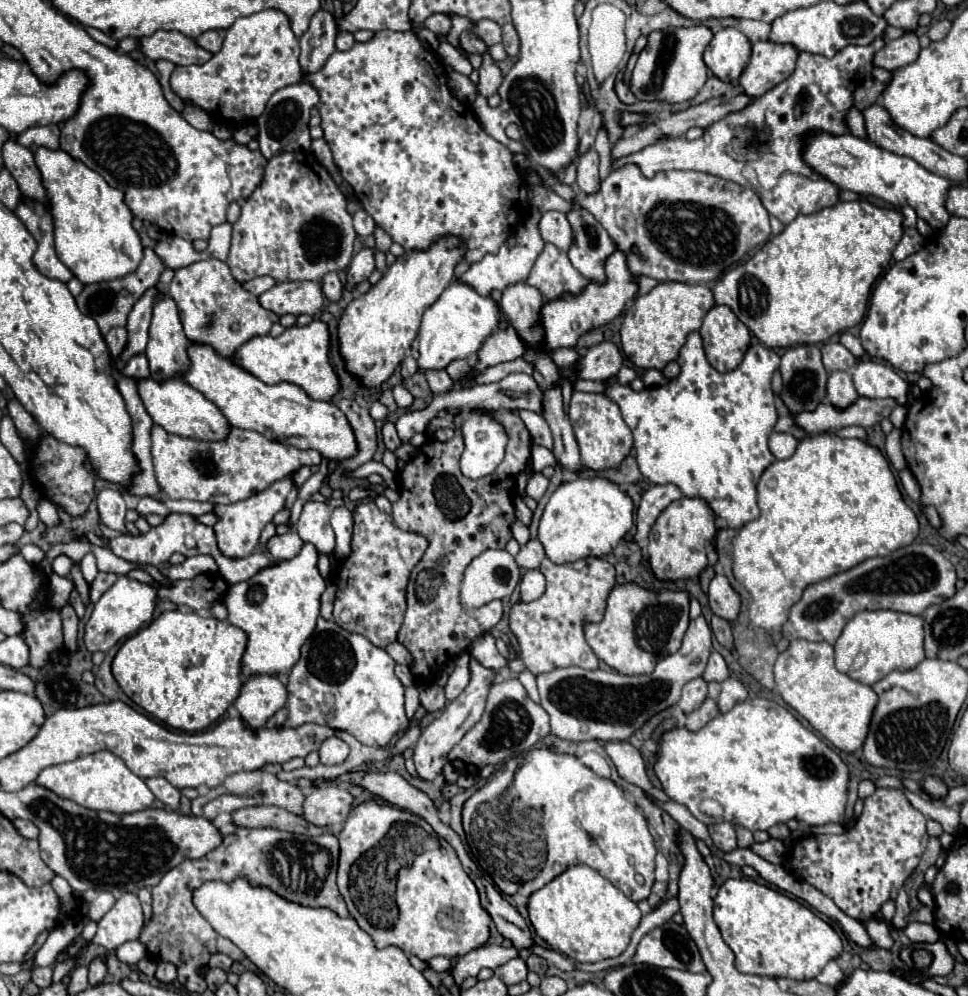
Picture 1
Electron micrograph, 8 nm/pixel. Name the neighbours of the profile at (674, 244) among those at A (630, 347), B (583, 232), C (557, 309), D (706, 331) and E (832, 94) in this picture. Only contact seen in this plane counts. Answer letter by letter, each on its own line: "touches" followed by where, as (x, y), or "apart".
A: touches (684, 282)
B: touches (599, 224)
C: touches (626, 264)
D: apart
E: touches (701, 172)

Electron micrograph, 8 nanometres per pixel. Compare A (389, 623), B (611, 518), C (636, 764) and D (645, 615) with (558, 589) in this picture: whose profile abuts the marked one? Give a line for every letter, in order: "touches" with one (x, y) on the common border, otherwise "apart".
A: apart
B: touches (572, 562)
C: apart
D: touches (595, 623)

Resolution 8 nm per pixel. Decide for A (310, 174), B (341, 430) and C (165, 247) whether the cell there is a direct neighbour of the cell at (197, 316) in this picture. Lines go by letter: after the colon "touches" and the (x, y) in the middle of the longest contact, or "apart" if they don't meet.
A: touches (232, 274)
B: touches (212, 349)
C: touches (189, 264)

